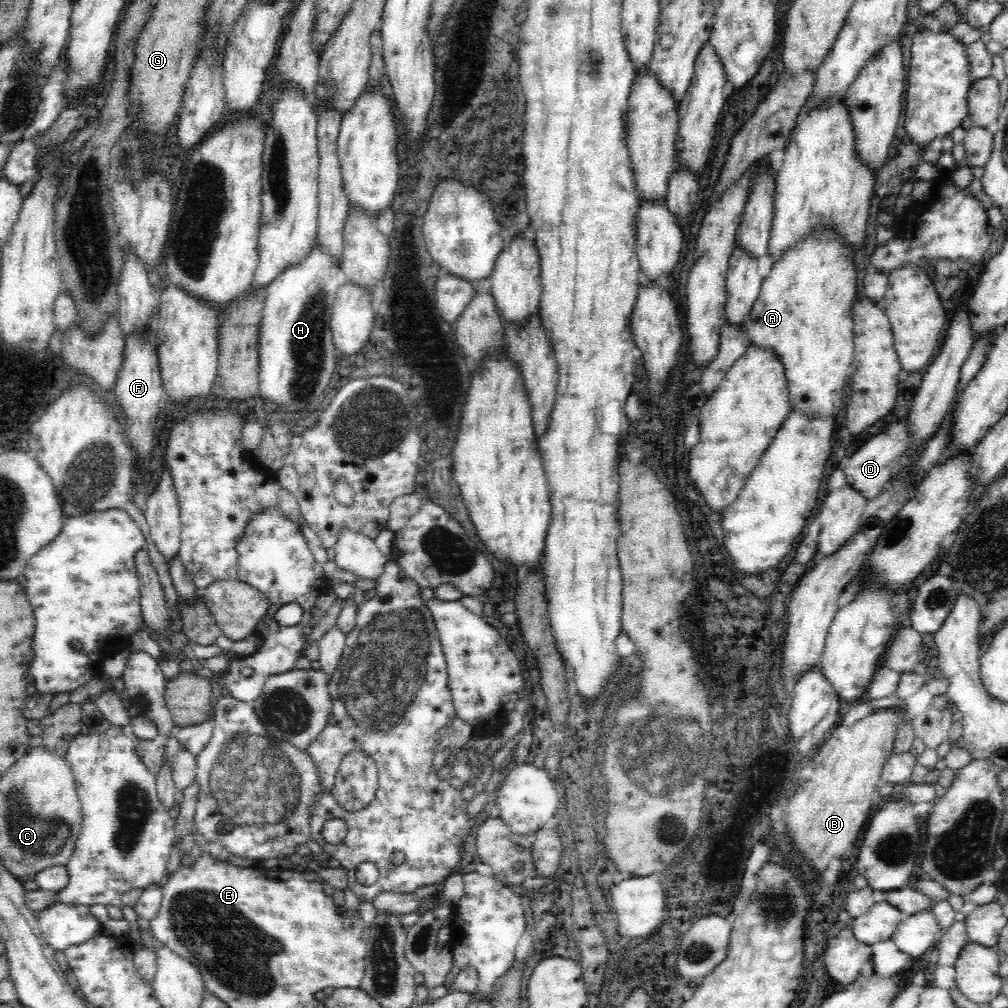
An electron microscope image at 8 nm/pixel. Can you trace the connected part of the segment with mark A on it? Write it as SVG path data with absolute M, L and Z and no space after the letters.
M824 229L815 233L812 238L806 238L798 246L788 249L771 268L769 275L763 278L758 298L752 304L742 328L750 345L772 351L782 363L790 410L814 419L830 417L835 420L836 414L842 410L844 386L854 358L851 308L857 297L856 270L850 249L836 231Z

